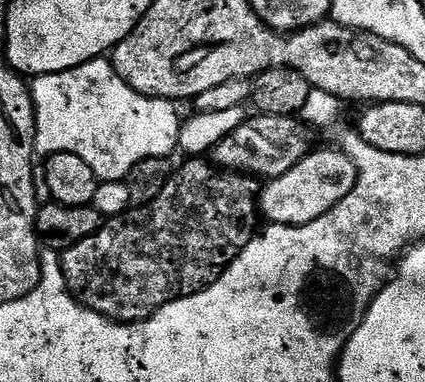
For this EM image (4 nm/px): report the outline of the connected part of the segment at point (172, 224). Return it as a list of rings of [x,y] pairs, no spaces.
[[[191,157],[186,160],[182,167],[175,169],[171,173],[168,184],[164,184],[164,192],[156,196],[146,206],[135,206],[119,216],[119,218],[109,219],[92,236],[80,240],[80,244],[72,244],[72,248],[61,251],[62,271],[66,277],[66,289],[78,299],[82,305],[90,310],[95,310],[97,314],[102,314],[109,318],[111,322],[142,322],[146,318],[152,317],[161,306],[168,304],[177,298],[186,298],[190,294],[195,294],[198,290],[204,290],[244,249],[244,247],[256,237],[256,231],[260,223],[260,182],[257,177],[249,174],[236,174],[233,170],[223,170],[201,157]]]

